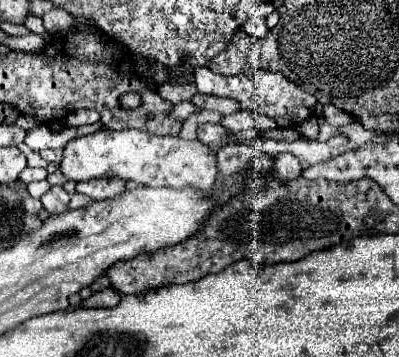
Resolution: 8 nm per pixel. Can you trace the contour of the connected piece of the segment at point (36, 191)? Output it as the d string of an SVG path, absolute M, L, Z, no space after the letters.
M41 180L41 182L31 182L27 184L27 192L33 196L33 198L41 198L45 192L49 192L49 182L47 180Z

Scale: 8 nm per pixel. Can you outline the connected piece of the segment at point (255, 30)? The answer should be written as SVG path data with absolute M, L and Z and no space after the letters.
M249 16L241 28L255 38L263 38L267 34L267 26L265 26L263 16Z

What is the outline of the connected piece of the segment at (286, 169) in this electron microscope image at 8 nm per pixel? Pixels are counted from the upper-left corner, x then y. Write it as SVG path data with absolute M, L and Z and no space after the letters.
M281 152L281 154L273 156L273 166L271 166L269 178L289 182L289 180L295 180L299 176L301 176L301 164L293 154Z

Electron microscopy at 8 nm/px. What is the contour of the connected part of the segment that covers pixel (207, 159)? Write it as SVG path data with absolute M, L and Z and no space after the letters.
M97 130L89 136L75 138L65 146L59 166L65 178L73 182L119 176L143 186L193 186L201 192L209 192L217 178L217 160L209 146L199 140L153 136L141 130Z

